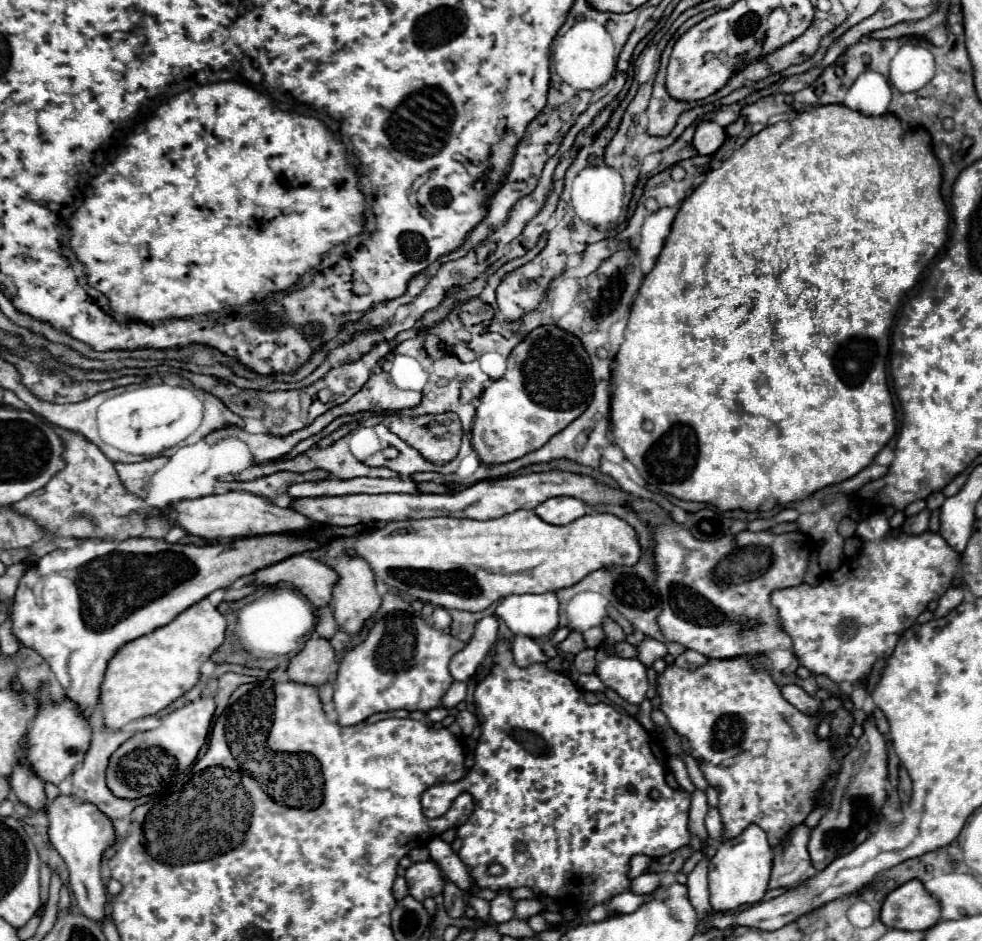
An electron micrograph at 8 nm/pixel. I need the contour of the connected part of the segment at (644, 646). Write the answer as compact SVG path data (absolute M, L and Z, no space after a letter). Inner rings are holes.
M643 639L643 643L637 647L637 659L645 665L645 667L653 667L653 663L657 659L663 659L667 655L667 647L661 641L655 639Z

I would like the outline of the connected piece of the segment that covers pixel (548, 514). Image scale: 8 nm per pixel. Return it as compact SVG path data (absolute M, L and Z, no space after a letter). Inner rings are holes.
M551 497L541 503L535 513L551 525L567 525L583 515L587 515L587 505L575 497Z

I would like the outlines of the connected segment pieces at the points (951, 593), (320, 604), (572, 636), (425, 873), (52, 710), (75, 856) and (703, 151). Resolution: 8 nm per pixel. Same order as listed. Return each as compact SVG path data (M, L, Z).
M951 587L949 591L945 591L945 595L939 599L939 605L935 609L935 617L945 617L953 607L957 607L963 601L963 589L961 587Z
M303 553L255 573L257 585L275 585L281 581L295 585L317 609L325 609L333 599L333 587L339 575L329 565Z
M571 631L569 633L569 637L563 641L563 643L559 643L559 651L565 655L565 653L579 653L581 649L585 649L585 643L583 643L583 637L581 637L581 633L577 633L577 631Z
M433 861L413 863L405 871L405 881L409 887L409 895L413 895L417 901L425 901L425 897L435 897L443 889L441 871Z
M63 699L57 705L47 703L39 707L39 713L33 719L29 733L25 737L25 751L19 751L17 763L21 763L21 759L25 759L25 763L33 763L33 771L37 771L37 777L41 781L59 785L83 761L89 743L91 743L91 725L81 715L81 711L73 701Z
M59 795L47 807L49 825L49 839L51 845L59 851L63 861L69 869L69 887L75 895L79 911L93 919L95 923L105 923L105 903L107 903L107 889L101 879L101 855L107 847L115 843L115 833L111 821L91 803L75 803L73 797Z
M701 121L697 125L695 137L693 137L693 145L699 151L699 155L713 155L725 141L727 141L727 133L717 123Z

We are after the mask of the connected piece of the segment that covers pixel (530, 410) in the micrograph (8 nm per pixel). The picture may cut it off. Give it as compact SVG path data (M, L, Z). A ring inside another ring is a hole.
M551 325L533 329L511 351L505 375L501 379L495 379L479 397L477 415L473 419L473 429L471 429L471 445L479 461L485 465L515 461L531 451L541 449L555 433L563 431L571 421L575 421L589 407L593 399L593 379L589 373L583 371L591 371L591 361L581 341L575 335Z

